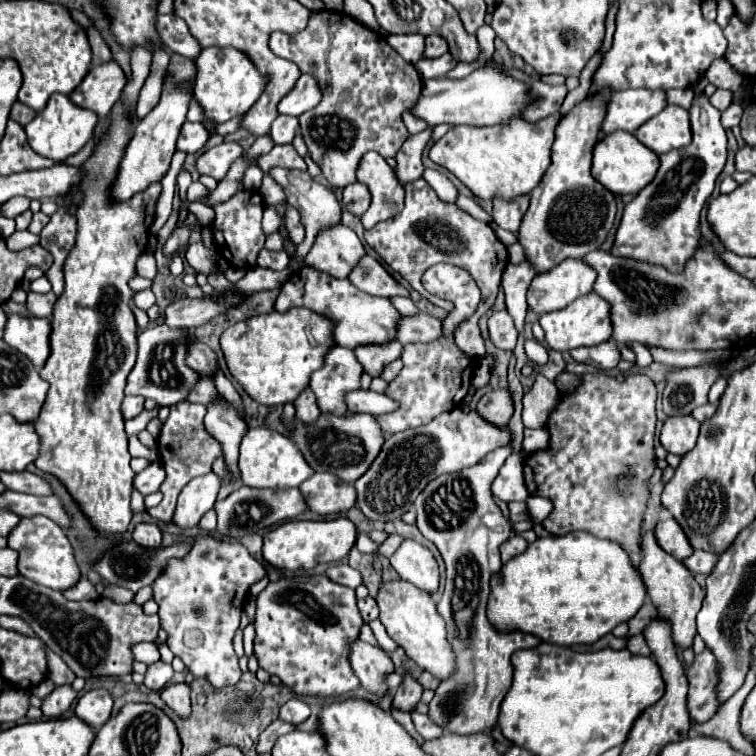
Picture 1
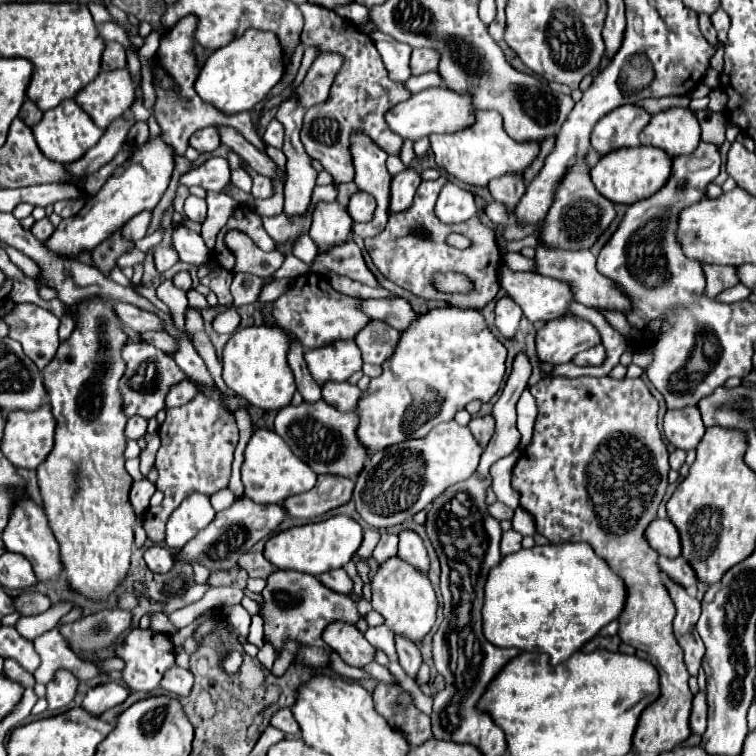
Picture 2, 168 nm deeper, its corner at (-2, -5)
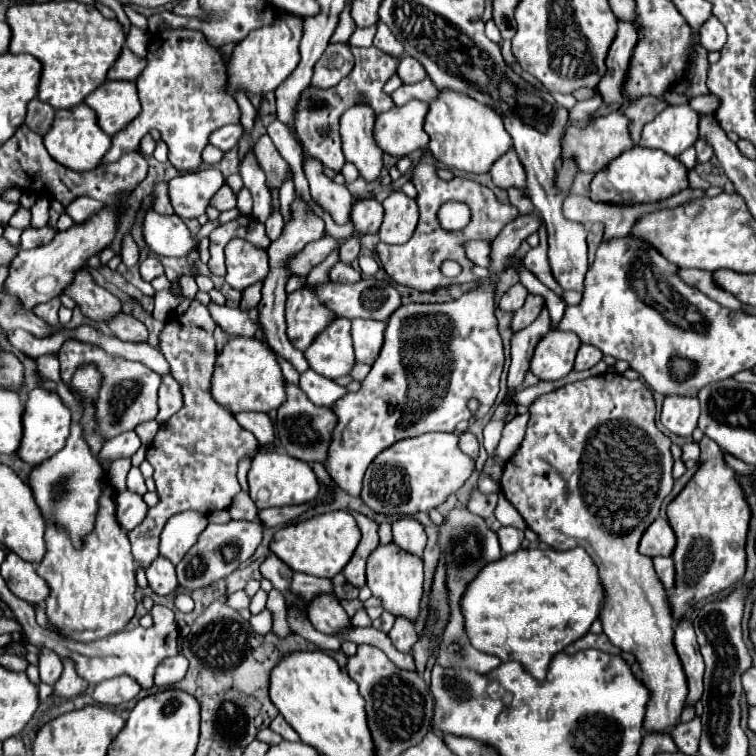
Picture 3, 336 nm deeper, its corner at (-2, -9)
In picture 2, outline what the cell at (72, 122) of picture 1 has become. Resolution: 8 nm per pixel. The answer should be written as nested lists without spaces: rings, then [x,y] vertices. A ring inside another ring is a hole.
[[[69,99],[69,101],[63,101],[61,105],[57,105],[55,109],[45,111],[43,119],[33,127],[33,135],[45,157],[49,157],[51,161],[69,165],[71,161],[81,159],[101,139],[103,129],[99,129],[91,121],[91,117],[73,99]]]

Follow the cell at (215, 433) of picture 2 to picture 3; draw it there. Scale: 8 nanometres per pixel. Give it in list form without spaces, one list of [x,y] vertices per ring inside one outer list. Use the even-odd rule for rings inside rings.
[[[197,299],[185,315],[175,314],[164,323],[161,332],[161,351],[171,365],[171,375],[183,389],[183,407],[167,423],[159,427],[153,443],[147,447],[147,461],[153,465],[153,479],[157,483],[159,505],[147,511],[147,517],[131,533],[133,557],[137,567],[147,567],[159,555],[159,535],[171,515],[187,509],[209,515],[217,509],[227,509],[233,497],[241,491],[237,481],[237,461],[255,455],[259,443],[255,435],[243,429],[233,413],[219,405],[211,395],[211,375],[215,363],[215,321],[207,305]]]

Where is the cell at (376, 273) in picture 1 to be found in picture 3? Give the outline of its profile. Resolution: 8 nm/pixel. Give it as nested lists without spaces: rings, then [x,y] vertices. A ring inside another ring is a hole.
[[[347,241],[341,249],[339,249],[339,261],[345,265],[351,265],[359,255],[359,241]]]

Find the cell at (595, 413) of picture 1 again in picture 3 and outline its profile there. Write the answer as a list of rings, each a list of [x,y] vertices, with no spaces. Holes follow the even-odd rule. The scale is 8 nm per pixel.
[[[605,373],[605,375],[597,375],[597,377],[589,377],[577,383],[569,383],[561,389],[555,389],[551,393],[545,393],[541,397],[537,397],[533,401],[533,405],[529,407],[529,423],[527,423],[527,433],[525,439],[519,447],[519,451],[507,461],[503,477],[501,477],[501,489],[505,493],[505,497],[513,503],[513,507],[523,515],[525,523],[529,529],[533,529],[539,535],[539,541],[547,543],[551,549],[573,549],[573,547],[583,547],[591,559],[595,561],[595,565],[599,567],[599,575],[601,575],[601,583],[605,587],[605,607],[601,611],[601,623],[603,623],[603,633],[609,637],[609,641],[613,645],[617,645],[621,651],[631,651],[635,655],[635,659],[641,665],[641,679],[645,683],[645,687],[651,691],[651,699],[647,703],[647,713],[645,713],[645,721],[643,727],[647,733],[669,733],[681,717],[681,711],[685,707],[687,701],[687,679],[681,667],[681,661],[677,657],[675,645],[673,645],[673,627],[675,627],[675,617],[673,611],[669,607],[667,601],[667,591],[663,589],[663,583],[659,581],[653,561],[651,557],[645,557],[637,551],[639,539],[643,535],[643,531],[657,519],[659,509],[663,499],[671,493],[673,489],[673,477],[671,477],[671,467],[673,467],[673,457],[671,457],[671,441],[667,435],[663,435],[657,425],[655,425],[655,399],[651,395],[651,391],[641,383],[641,381],[629,381],[623,375],[615,375],[615,373]]]

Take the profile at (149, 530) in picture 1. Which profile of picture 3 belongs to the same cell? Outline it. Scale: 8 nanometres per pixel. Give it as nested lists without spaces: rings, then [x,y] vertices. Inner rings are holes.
[[[157,557],[149,567],[147,567],[147,581],[151,589],[159,595],[169,595],[177,589],[177,577],[175,577],[175,567],[171,561],[165,557]]]

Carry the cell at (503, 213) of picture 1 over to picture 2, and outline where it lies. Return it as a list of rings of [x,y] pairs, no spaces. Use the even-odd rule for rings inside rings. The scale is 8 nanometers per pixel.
[[[507,173],[507,177],[497,177],[489,181],[489,191],[495,201],[501,201],[507,205],[509,215],[513,215],[515,205],[525,193],[525,181],[521,173]]]

